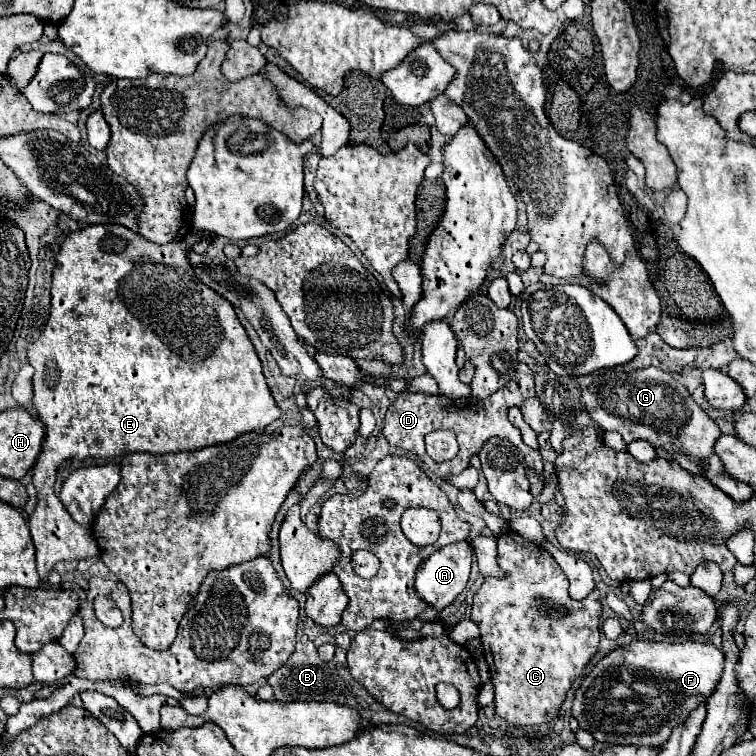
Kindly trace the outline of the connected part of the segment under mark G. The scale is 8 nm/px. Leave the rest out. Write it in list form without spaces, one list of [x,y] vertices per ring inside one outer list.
[[[655,366],[633,372],[621,372],[617,368],[609,368],[595,374],[593,384],[581,392],[581,402],[601,430],[615,430],[623,436],[625,442],[633,442],[633,440],[651,442],[651,446],[669,452],[673,460],[677,460],[677,464],[681,464],[687,472],[697,472],[707,476],[719,490],[723,490],[739,504],[749,502],[753,498],[753,490],[747,484],[735,482],[733,478],[727,478],[723,474],[723,466],[719,458],[717,462],[711,462],[711,456],[715,456],[713,444],[721,436],[721,430],[693,402],[687,388],[679,384],[671,374]]]

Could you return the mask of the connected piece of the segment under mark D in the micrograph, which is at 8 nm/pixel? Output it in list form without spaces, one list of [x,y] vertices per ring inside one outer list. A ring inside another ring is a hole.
[[[519,362],[515,376],[507,382],[507,386],[503,386],[499,392],[491,394],[491,398],[485,400],[475,400],[475,398],[461,398],[461,400],[453,400],[453,398],[445,398],[445,396],[429,396],[429,394],[415,394],[415,392],[399,392],[395,404],[387,410],[385,414],[385,426],[383,426],[383,436],[387,438],[387,442],[391,446],[397,446],[401,450],[411,450],[415,452],[441,480],[447,480],[451,476],[461,474],[461,470],[465,470],[469,466],[469,456],[477,454],[479,448],[483,446],[483,442],[487,442],[493,436],[499,438],[507,438],[509,442],[513,442],[523,454],[525,454],[525,462],[531,468],[529,474],[529,482],[531,482],[531,492],[537,498],[543,490],[543,484],[535,478],[535,474],[539,474],[543,470],[543,458],[539,454],[539,450],[529,448],[523,438],[519,428],[515,428],[509,420],[507,420],[507,408],[511,406],[521,406],[523,400],[535,396],[535,388],[533,388],[533,372],[529,370],[527,364]],[[433,430],[453,430],[457,434],[457,442],[459,442],[459,452],[453,460],[449,462],[435,462],[429,458],[429,454],[425,452],[425,434],[433,432]]]

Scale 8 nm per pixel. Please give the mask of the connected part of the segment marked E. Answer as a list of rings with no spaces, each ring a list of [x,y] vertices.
[[[95,224],[87,226],[83,230],[77,230],[69,234],[57,254],[55,270],[53,270],[53,286],[51,286],[51,314],[49,322],[45,326],[45,332],[39,340],[35,340],[29,346],[29,364],[35,368],[33,374],[33,404],[39,412],[41,422],[45,424],[45,444],[43,450],[33,466],[33,482],[37,490],[53,490],[53,482],[57,476],[57,466],[67,458],[121,458],[123,454],[133,452],[151,452],[151,454],[163,454],[163,452],[181,452],[181,450],[201,450],[205,446],[213,444],[225,444],[235,438],[239,438],[243,432],[253,432],[269,426],[273,420],[279,418],[279,408],[275,400],[271,398],[271,392],[265,384],[261,362],[255,354],[255,348],[251,340],[245,334],[245,328],[235,316],[233,306],[223,300],[219,294],[215,294],[211,288],[203,286],[191,274],[191,266],[187,266],[187,250],[199,240],[193,234],[187,234],[187,240],[171,242],[171,244],[155,244],[147,238],[127,230],[125,226],[115,224]]]

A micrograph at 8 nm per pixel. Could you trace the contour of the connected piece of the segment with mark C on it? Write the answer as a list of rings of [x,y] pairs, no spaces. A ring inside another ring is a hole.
[[[503,532],[497,536],[497,564],[507,572],[505,578],[485,578],[473,598],[471,620],[481,630],[481,642],[485,648],[485,660],[491,670],[491,682],[495,684],[495,710],[513,726],[537,726],[551,722],[559,714],[565,702],[567,690],[573,686],[595,656],[599,646],[599,620],[601,600],[599,590],[593,590],[585,600],[571,600],[567,594],[567,576],[555,562],[555,558],[527,542],[519,534]]]

